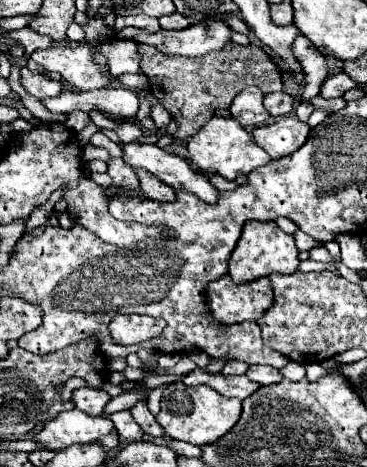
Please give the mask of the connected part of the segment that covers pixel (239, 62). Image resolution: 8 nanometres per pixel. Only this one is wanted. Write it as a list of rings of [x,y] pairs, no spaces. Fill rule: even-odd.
[[[227,42],[227,48],[219,52],[209,52],[201,58],[183,58],[183,56],[165,56],[153,46],[139,46],[141,52],[141,70],[151,80],[151,92],[165,106],[167,112],[179,122],[177,138],[195,134],[206,124],[215,110],[229,108],[233,98],[247,86],[257,86],[263,94],[283,90],[283,78],[275,62],[267,52],[257,44],[235,44]]]

